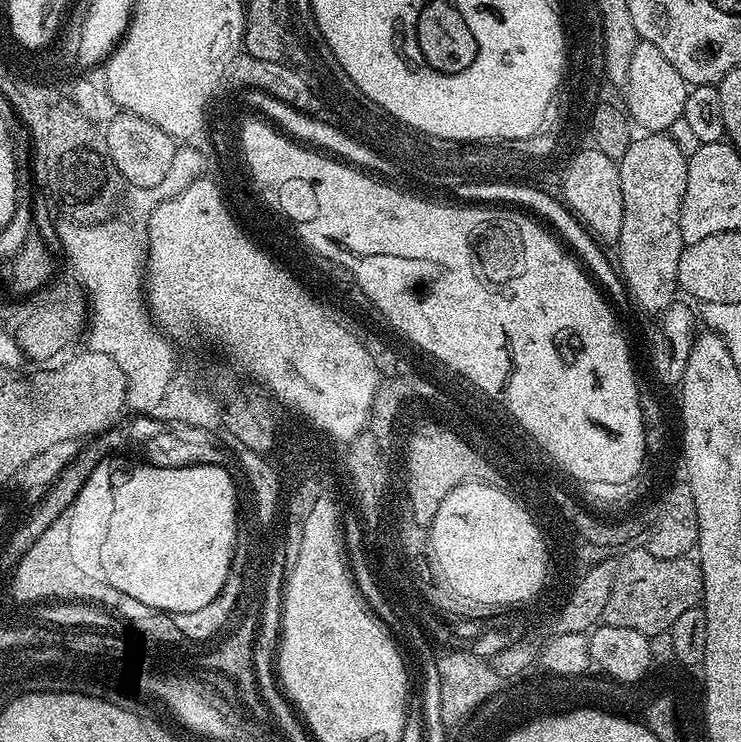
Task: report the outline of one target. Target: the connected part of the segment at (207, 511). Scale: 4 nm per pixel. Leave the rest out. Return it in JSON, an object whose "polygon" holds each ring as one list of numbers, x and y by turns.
{"polygon":[[219,464,186,465,184,468,146,467,139,474,136,482,126,486,119,506,112,516,112,532,108,532,108,544,104,544,104,568,108,568,108,576,112,576,112,587,128,596,129,601,137,600,146,606,156,607,164,612,194,611,206,606,222,590,228,572,231,569,232,553,235,546,238,521,238,507,236,508,236,484,228,473,227,467]]}

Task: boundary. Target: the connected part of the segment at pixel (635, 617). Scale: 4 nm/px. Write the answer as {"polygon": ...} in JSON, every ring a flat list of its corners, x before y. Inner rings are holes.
{"polygon":[[628,550,624,572,614,572,612,588,626,592,626,630,638,630,646,637,657,636,669,631,686,610,697,607,704,595,704,583,700,565,688,556,673,560,654,558,646,550],[630,588,630,590,628,590]]}

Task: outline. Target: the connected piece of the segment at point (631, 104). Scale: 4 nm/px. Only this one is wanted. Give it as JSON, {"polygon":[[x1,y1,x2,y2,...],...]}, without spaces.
{"polygon":[[640,40,634,54,630,54,628,72,632,75,631,88,624,93,622,100,633,125,645,133,667,133,671,129,668,127,683,117,690,87,688,81,670,66,670,62,666,62,666,54,662,54,658,46,645,40]]}

